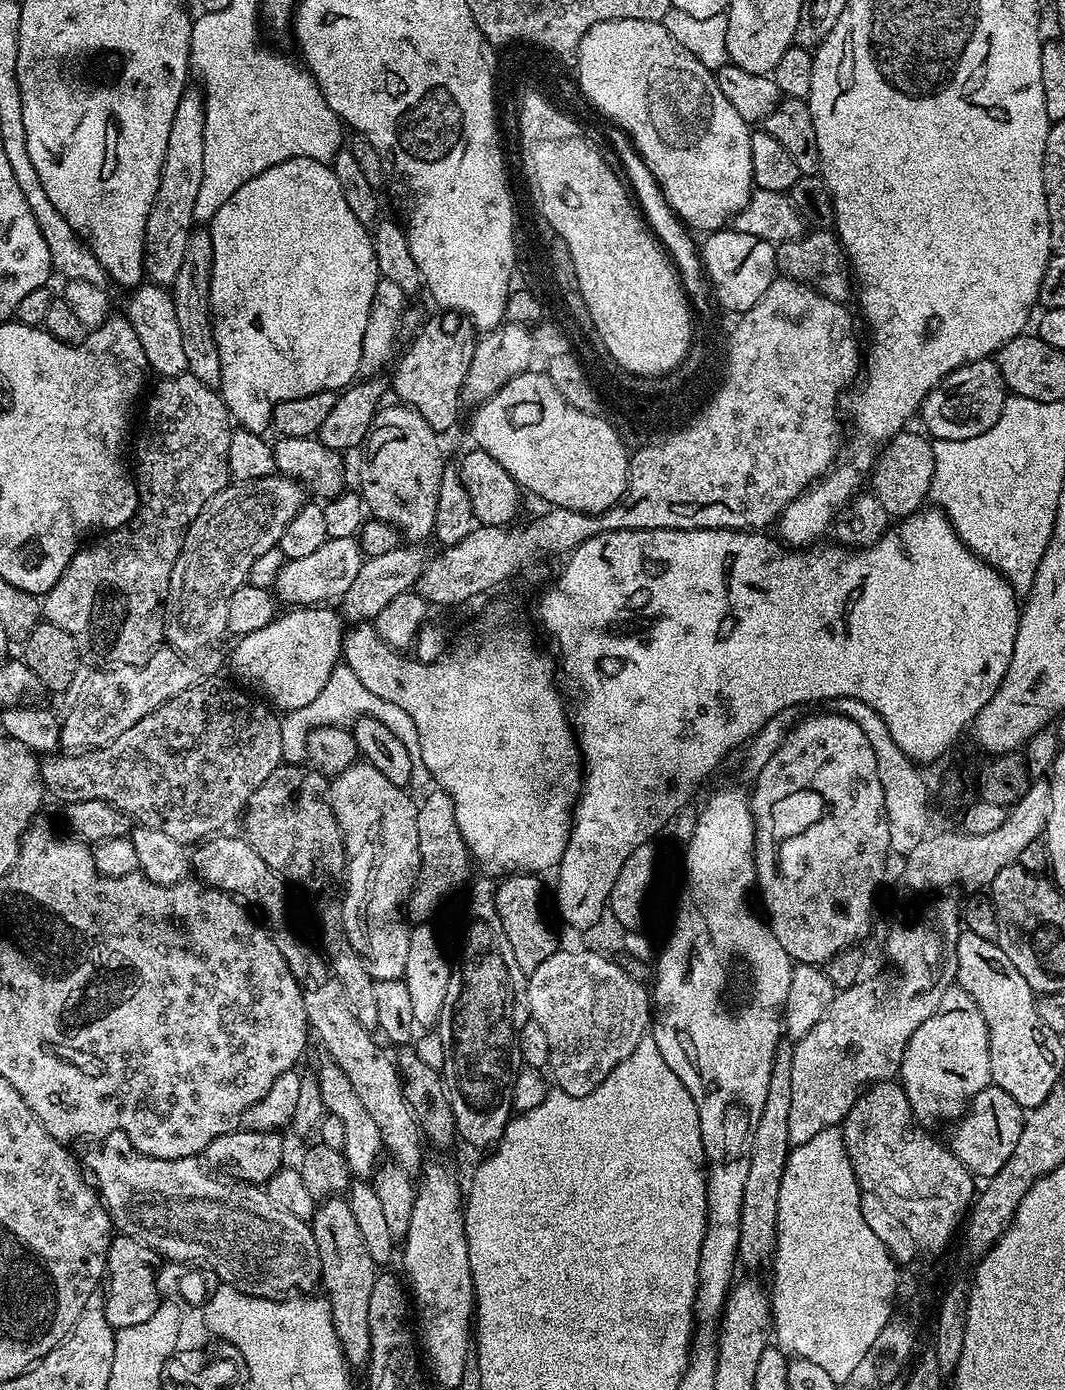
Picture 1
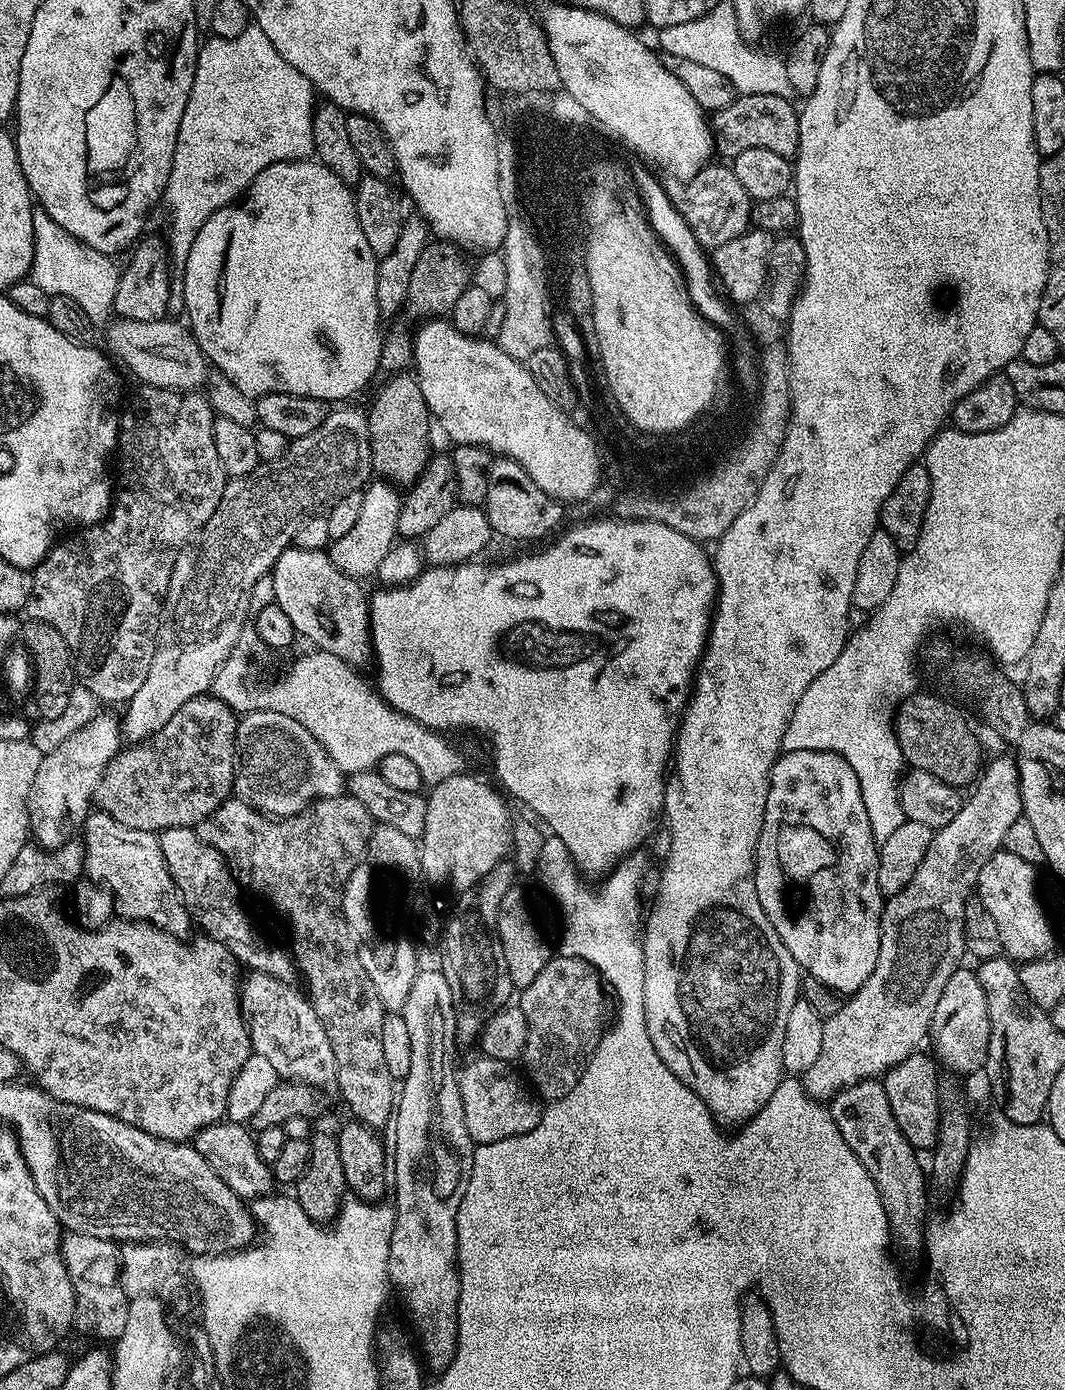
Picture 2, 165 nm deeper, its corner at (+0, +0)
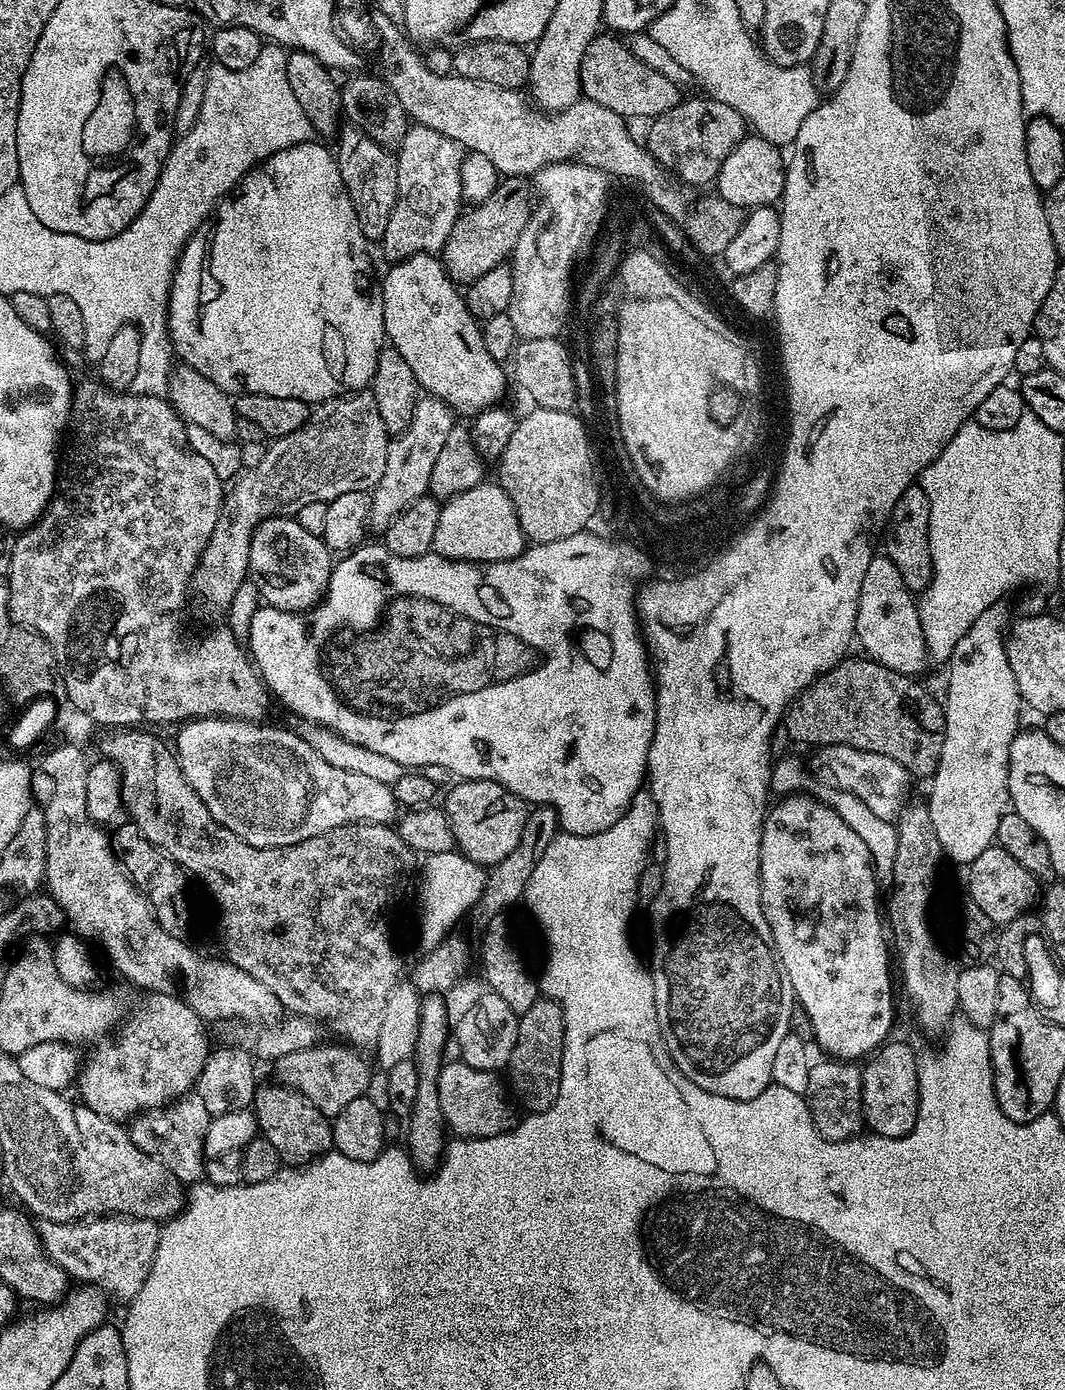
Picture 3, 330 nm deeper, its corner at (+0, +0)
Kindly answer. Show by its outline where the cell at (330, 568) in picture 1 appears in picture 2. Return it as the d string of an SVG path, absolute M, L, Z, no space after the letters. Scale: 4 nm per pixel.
M376 478L363 489L362 495L364 497L360 502L358 501L352 527L346 531L346 534L333 539L327 549L328 557L332 559L334 566L338 566L338 570L342 570L353 578L371 577L375 574L378 570L378 562L382 562L382 558L388 553L398 536L396 527L401 493L391 483Z

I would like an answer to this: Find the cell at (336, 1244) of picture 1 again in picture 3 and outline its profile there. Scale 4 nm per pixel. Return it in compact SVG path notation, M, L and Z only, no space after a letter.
M279 1082L271 1083L265 1088L264 1085L257 1087L254 1111L259 1135L274 1142L274 1150L278 1150L281 1161L288 1166L307 1166L333 1151L332 1120L324 1116L304 1092Z

